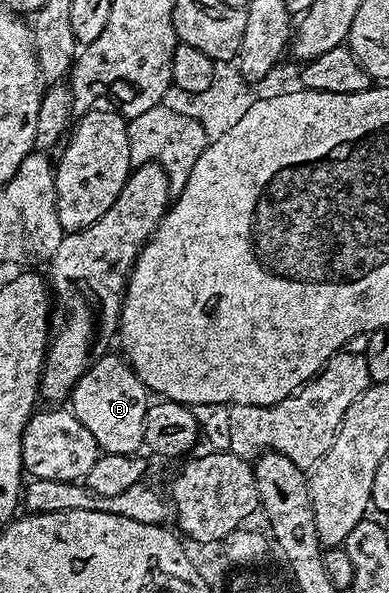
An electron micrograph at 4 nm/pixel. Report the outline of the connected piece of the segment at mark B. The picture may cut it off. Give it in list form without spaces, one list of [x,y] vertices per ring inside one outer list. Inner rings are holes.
[[[109,354],[94,362],[94,366],[90,366],[90,370],[86,370],[82,378],[78,378],[70,397],[70,411],[76,415],[78,422],[82,422],[82,426],[86,426],[86,430],[90,430],[90,434],[94,434],[94,442],[98,442],[101,450],[110,454],[135,456],[144,448],[146,410],[149,403],[150,393],[132,369],[132,365],[123,355]]]

